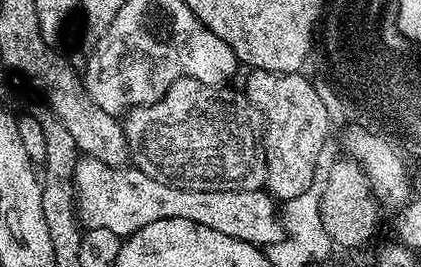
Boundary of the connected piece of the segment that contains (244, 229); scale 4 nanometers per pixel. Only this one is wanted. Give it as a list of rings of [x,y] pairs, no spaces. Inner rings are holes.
[[[82,157],[73,170],[73,193],[77,216],[85,228],[111,228],[122,240],[155,220],[178,218],[211,228],[214,234],[235,236],[237,242],[250,242],[254,248],[268,248],[285,237],[279,206],[264,189],[188,190],[170,186],[128,165],[109,167],[99,160]]]

